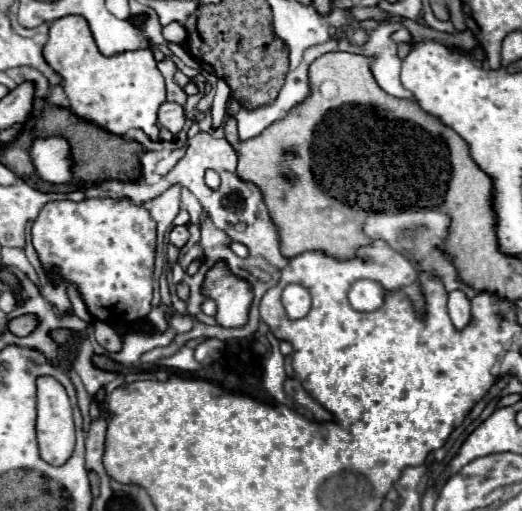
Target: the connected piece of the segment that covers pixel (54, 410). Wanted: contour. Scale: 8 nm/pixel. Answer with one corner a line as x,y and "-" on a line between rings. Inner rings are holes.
40,376
36,380
36,396
37,396
37,418
36,418
36,434
38,444
40,444
40,456
54,466
64,464
75,448
76,435
75,424
73,419
73,411
70,408
70,400
68,394
64,390
64,386
52,378
52,376

